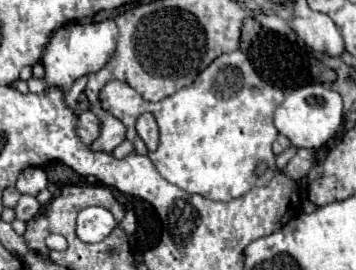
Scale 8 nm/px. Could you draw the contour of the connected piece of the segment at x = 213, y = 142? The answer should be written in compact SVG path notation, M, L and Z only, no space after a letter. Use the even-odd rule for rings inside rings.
M242 50L222 54L200 72L190 86L160 102L146 102L136 90L132 90L132 86L119 80L108 82L98 98L104 110L124 122L134 152L148 154L164 180L190 194L232 200L240 198L254 186L266 186L278 172L276 156L272 152L278 130L272 122L272 114L276 106L282 104L284 92L266 84L256 74ZM144 112L152 112L160 128L160 146L156 152L148 152L134 128L136 118ZM258 162L268 164L266 174L260 178L254 176Z

